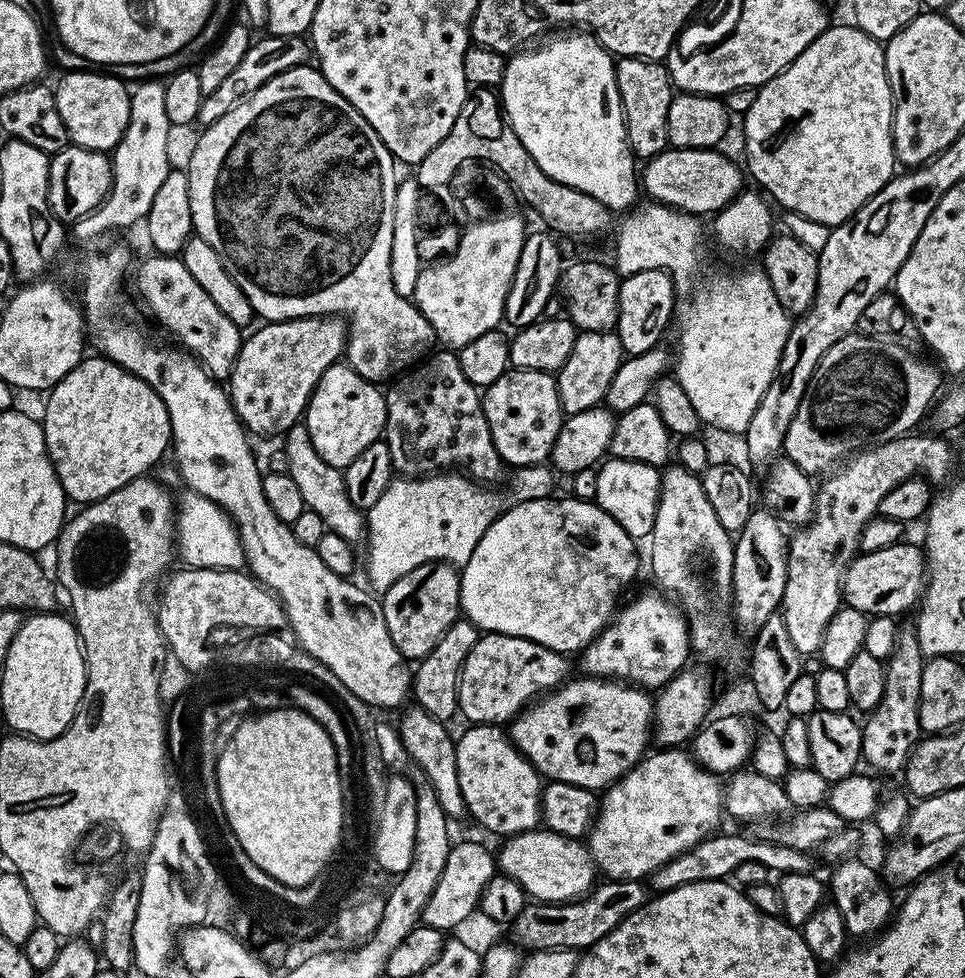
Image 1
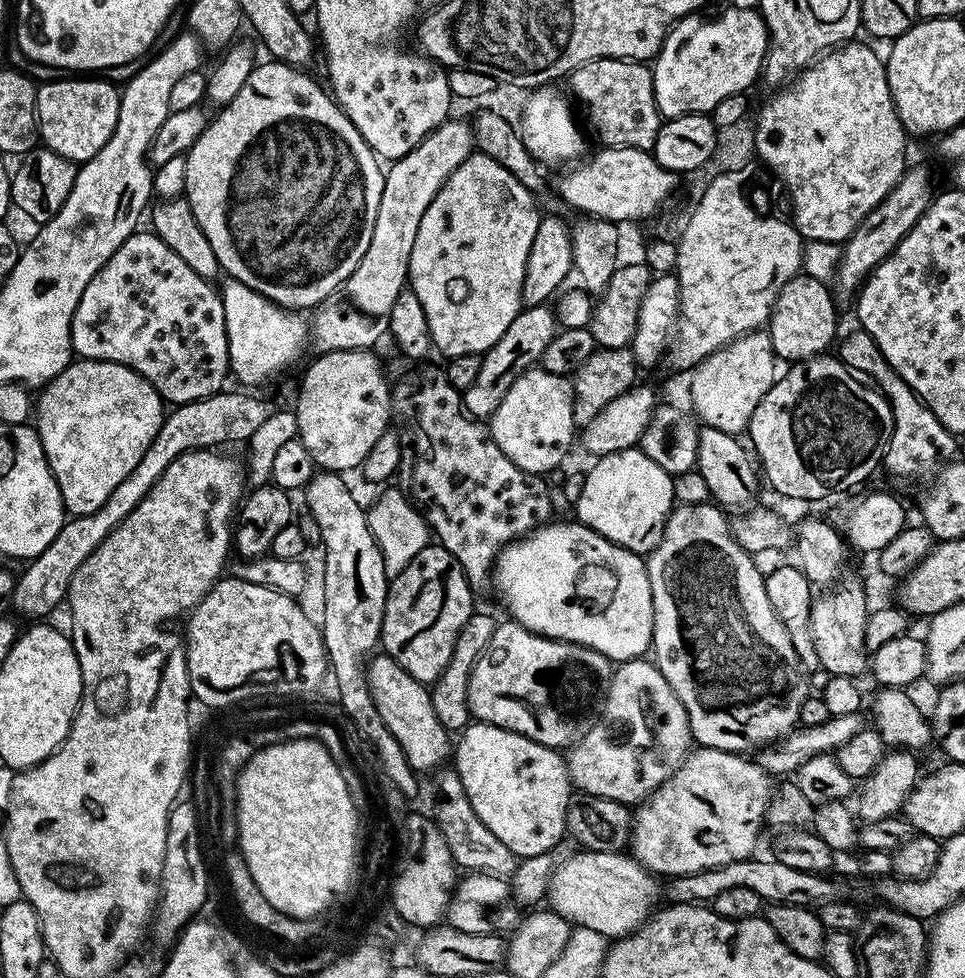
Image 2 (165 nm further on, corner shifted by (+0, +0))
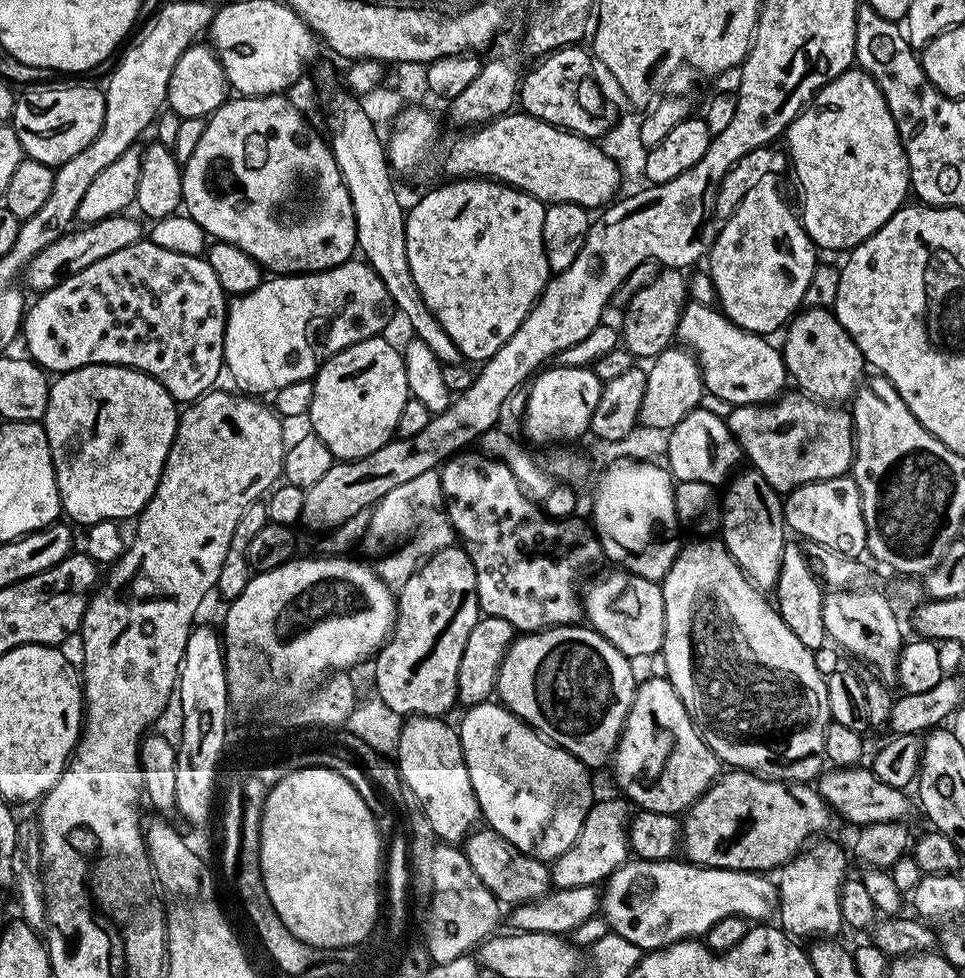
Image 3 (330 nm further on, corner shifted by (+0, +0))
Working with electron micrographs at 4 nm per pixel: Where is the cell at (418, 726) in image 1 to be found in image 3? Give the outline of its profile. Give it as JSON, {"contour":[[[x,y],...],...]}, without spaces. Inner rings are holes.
{"contour":[[[480,826],[473,830],[464,839],[462,850],[474,874],[482,878],[482,886],[486,886],[486,890],[490,890],[501,905],[529,904],[532,900],[547,896],[550,891],[552,874],[549,865],[535,856],[525,856],[490,827]]]}

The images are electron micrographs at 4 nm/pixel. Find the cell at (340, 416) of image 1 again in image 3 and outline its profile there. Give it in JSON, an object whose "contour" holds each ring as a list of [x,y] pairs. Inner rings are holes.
{"contour":[[[383,335],[372,336],[342,349],[319,366],[311,381],[312,401],[306,420],[312,423],[311,435],[322,438],[322,442],[326,442],[330,454],[337,461],[366,458],[366,454],[374,454],[374,450],[396,436],[398,417],[402,415],[402,406],[406,406],[410,395],[401,349],[395,348],[390,341],[384,339]]]}

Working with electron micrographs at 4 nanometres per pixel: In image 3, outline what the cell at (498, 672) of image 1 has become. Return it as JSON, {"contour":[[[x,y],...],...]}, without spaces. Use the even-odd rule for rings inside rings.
{"contour":[[[564,624],[561,628],[546,628],[543,632],[525,632],[517,635],[516,639],[506,650],[504,660],[500,664],[500,669],[496,675],[495,699],[514,713],[524,724],[529,724],[538,735],[556,745],[557,748],[566,750],[575,760],[580,761],[585,768],[595,770],[609,763],[613,752],[616,751],[616,743],[620,740],[620,735],[624,729],[626,718],[630,714],[630,706],[636,701],[636,685],[638,675],[632,669],[633,661],[629,657],[623,656],[621,652],[604,637],[601,632],[595,632],[591,626],[581,626],[580,624]]]}

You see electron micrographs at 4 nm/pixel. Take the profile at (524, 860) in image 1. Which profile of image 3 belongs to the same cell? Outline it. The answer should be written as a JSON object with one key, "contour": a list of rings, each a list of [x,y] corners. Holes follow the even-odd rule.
{"contour":[[[680,858],[670,860],[629,859],[609,876],[602,888],[602,916],[611,931],[618,933],[642,950],[667,948],[679,940],[703,937],[704,933],[727,916],[742,916],[749,922],[764,922],[778,908],[778,888],[759,871],[742,872],[735,868],[703,868]]]}

